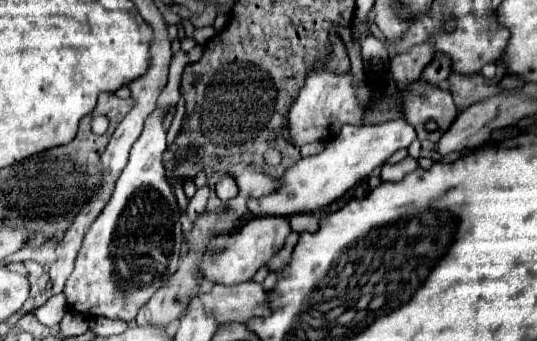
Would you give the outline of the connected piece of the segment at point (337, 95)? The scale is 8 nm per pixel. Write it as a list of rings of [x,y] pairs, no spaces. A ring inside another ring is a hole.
[[[322,67],[320,71],[314,69],[308,75],[306,85],[300,89],[298,99],[290,107],[290,113],[288,113],[290,141],[292,141],[292,145],[300,147],[304,143],[328,139],[328,137],[336,135],[338,129],[346,123],[362,125],[362,115],[364,115],[364,109],[358,105],[356,87],[352,83],[350,73],[348,75],[334,75],[326,67]]]

